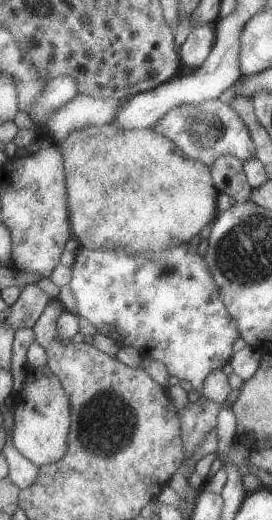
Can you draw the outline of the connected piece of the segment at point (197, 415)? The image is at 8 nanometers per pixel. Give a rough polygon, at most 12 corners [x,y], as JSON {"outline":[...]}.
{"outline":[[198,399],[177,410],[184,460],[216,427],[216,404]]}

